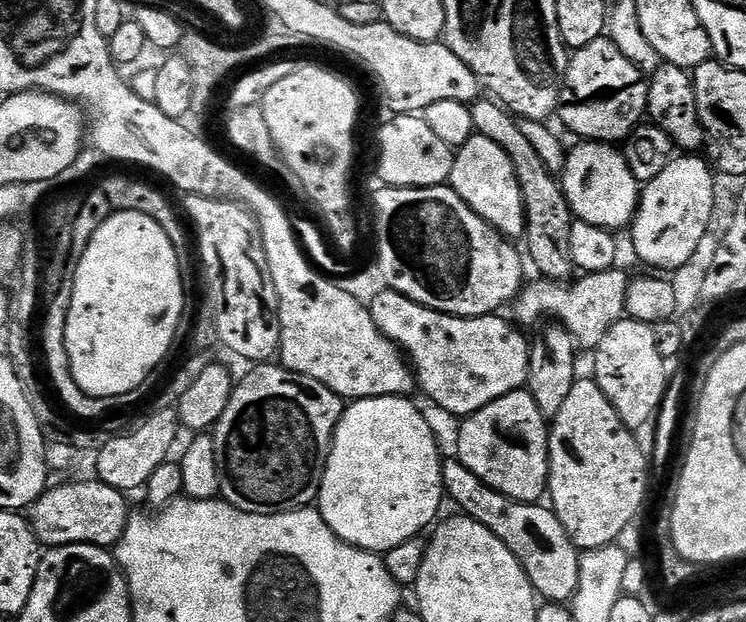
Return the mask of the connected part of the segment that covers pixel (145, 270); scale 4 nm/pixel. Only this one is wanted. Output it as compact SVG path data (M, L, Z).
M117 212L106 218L89 245L75 261L73 297L66 318L65 344L69 370L86 395L98 399L126 395L143 389L148 375L163 362L176 340L184 316L184 276L180 273L181 253L166 238L166 230L141 212Z

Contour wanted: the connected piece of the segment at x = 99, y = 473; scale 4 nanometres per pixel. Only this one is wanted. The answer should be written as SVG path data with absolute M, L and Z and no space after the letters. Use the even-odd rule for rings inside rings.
M158 408L155 413L140 426L136 427L132 432L116 436L110 440L105 439L99 451L95 453L96 472L95 475L106 486L114 486L119 492L132 494L132 491L143 489L144 483L150 478L150 474L154 474L154 470L158 470L158 466L169 463L172 452L172 446L180 431L179 416L175 409Z

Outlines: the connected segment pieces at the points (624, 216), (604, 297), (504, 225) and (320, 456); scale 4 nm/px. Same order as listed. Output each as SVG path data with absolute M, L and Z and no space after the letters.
M580 142L577 145L573 152L571 149L565 155L562 173L564 196L572 209L573 217L599 228L627 229L636 214L636 206L640 203L641 185L613 145L599 142Z
M620 271L590 272L581 275L581 280L573 279L571 282L536 278L533 284L525 283L514 301L515 323L525 326L524 324L536 324L539 320L547 321L551 318L563 324L581 349L594 350L600 345L604 335L625 315L624 303L630 276L629 273Z
M473 134L455 153L452 162L450 187L457 192L467 204L492 228L497 228L506 238L523 237L524 203L513 172L513 166L506 158L506 152L498 142L485 136Z
M260 362L252 368L244 377L239 377L238 383L233 387L232 397L222 414L222 418L216 423L212 441L218 460L218 482L220 483L220 496L230 506L234 506L243 512L250 514L278 514L279 512L293 512L296 508L309 507L319 497L320 480L324 477L324 463L328 461L328 452L332 448L332 436L336 432L336 427L340 421L340 416L346 407L345 401L334 390L322 386L314 378L306 374L291 372L288 368L276 362Z

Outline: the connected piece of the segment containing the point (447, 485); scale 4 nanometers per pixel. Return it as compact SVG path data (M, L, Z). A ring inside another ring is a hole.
M458 458L445 459L442 464L444 490L449 501L457 504L459 511L472 520L482 522L494 538L498 538L518 558L522 570L530 578L537 597L553 604L571 601L578 584L578 562L580 552L572 545L562 522L558 522L555 512L543 503L523 504L517 500L498 494L478 477Z

